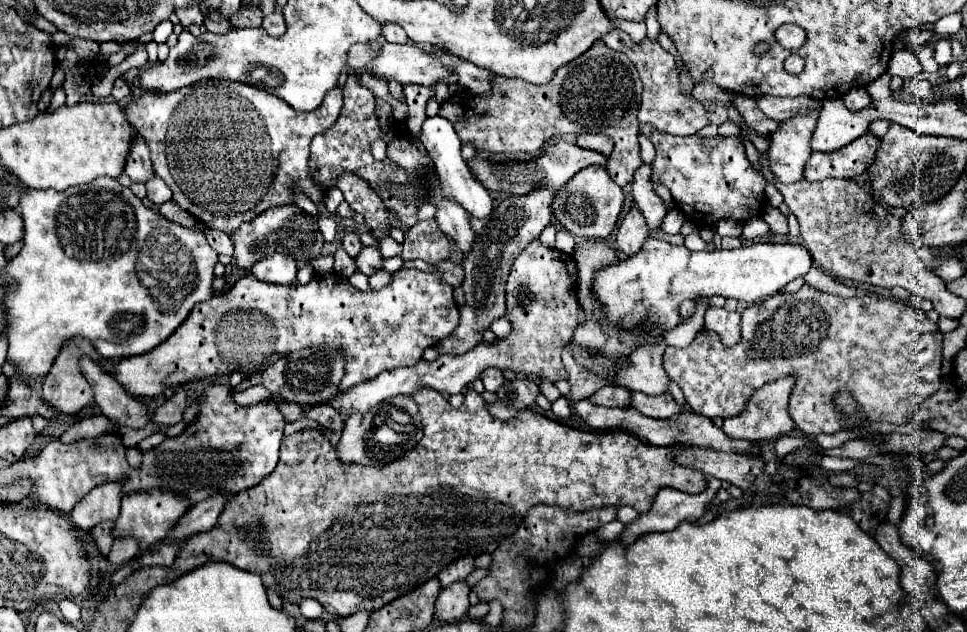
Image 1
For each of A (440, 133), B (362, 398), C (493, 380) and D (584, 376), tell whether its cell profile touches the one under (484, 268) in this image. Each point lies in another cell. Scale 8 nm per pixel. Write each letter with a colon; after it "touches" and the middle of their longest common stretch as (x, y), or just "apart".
A: touches (486, 217)
B: touches (510, 271)
C: apart
D: apart

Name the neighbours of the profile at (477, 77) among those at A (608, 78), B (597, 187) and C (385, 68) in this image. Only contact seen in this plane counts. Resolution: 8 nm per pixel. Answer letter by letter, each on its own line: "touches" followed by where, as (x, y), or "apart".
A: touches (481, 93)
B: apart
C: touches (439, 61)

